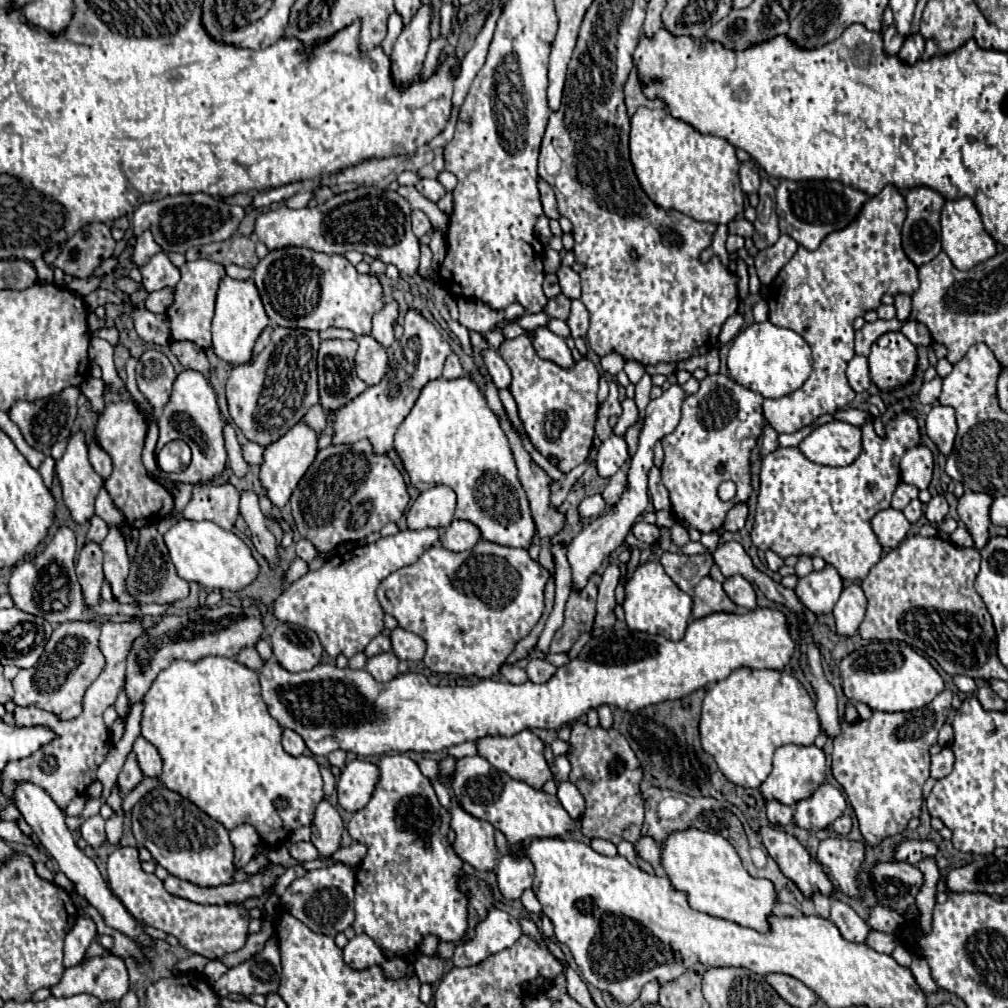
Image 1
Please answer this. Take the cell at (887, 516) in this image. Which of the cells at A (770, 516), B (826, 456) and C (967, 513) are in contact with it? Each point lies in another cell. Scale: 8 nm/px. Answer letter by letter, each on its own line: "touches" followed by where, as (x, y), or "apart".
A: touches (874, 531)
B: apart
C: apart

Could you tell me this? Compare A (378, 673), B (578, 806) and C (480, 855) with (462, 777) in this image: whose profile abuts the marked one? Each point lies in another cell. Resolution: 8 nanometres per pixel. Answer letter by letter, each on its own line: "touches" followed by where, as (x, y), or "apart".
A: apart
B: touches (564, 808)
C: touches (471, 813)

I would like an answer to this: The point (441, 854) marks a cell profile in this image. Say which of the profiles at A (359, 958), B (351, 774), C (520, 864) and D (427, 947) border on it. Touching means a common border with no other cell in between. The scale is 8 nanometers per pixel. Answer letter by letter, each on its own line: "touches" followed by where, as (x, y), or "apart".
A: touches (376, 943)
B: touches (374, 788)
C: apart
D: touches (426, 934)

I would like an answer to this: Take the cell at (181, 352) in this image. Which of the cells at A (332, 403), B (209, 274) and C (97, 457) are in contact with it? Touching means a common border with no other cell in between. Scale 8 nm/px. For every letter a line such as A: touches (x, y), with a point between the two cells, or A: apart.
A: apart
B: touches (189, 341)
C: apart

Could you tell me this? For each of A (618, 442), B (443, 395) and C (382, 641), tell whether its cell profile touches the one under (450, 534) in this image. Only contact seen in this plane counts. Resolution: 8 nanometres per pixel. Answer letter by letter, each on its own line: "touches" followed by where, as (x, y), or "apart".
A: apart
B: touches (473, 524)
C: apart

